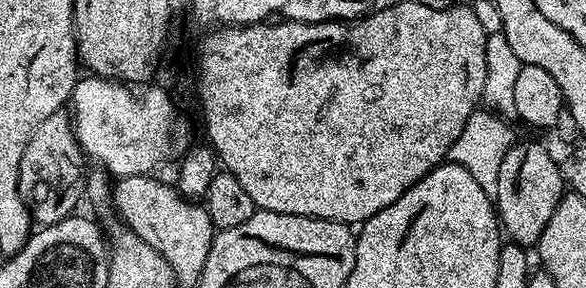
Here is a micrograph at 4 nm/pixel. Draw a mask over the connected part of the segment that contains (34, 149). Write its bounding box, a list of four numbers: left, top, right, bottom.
[19,110,87,225]

